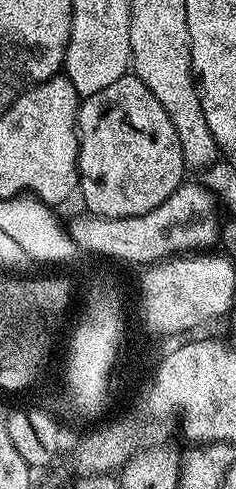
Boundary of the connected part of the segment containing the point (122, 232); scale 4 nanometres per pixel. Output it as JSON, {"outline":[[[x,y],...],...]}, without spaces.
{"outline":[[[183,182],[175,192],[168,194],[168,198],[164,198],[164,202],[160,202],[160,206],[156,206],[156,210],[148,210],[148,214],[132,218],[108,218],[85,210],[79,211],[79,216],[72,217],[70,224],[68,223],[69,236],[83,253],[91,252],[94,256],[107,256],[110,260],[123,260],[126,264],[145,266],[175,254],[209,249],[219,239],[219,221],[214,220],[214,204],[216,205],[215,197],[201,183]]]}

